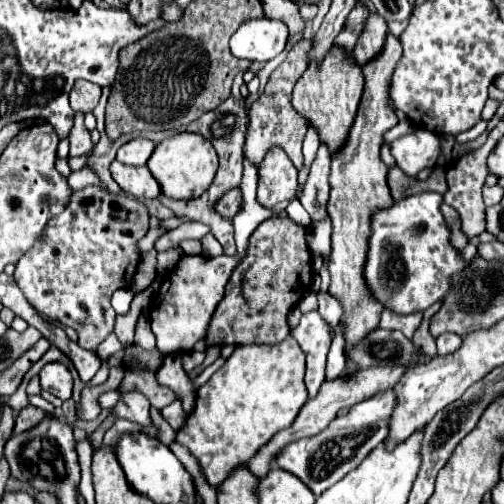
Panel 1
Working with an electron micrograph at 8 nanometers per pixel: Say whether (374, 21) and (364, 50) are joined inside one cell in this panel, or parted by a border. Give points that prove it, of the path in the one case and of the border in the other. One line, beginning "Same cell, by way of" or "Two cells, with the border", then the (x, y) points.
Same cell, by way of (368, 44)

